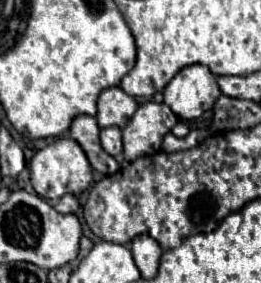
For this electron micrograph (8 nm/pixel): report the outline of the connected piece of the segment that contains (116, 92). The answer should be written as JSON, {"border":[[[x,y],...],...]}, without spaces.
{"border":[[[109,87],[99,95],[97,101],[97,123],[99,127],[119,127],[123,129],[131,115],[135,113],[137,103],[121,87]]]}

